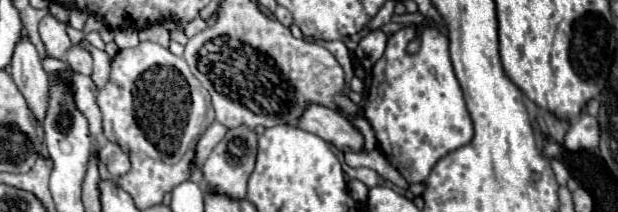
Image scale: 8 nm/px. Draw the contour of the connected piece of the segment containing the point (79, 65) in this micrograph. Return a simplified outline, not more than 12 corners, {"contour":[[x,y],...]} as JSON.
{"contour":[[71,47],[65,61],[81,75],[91,73],[93,59],[83,47]]}

